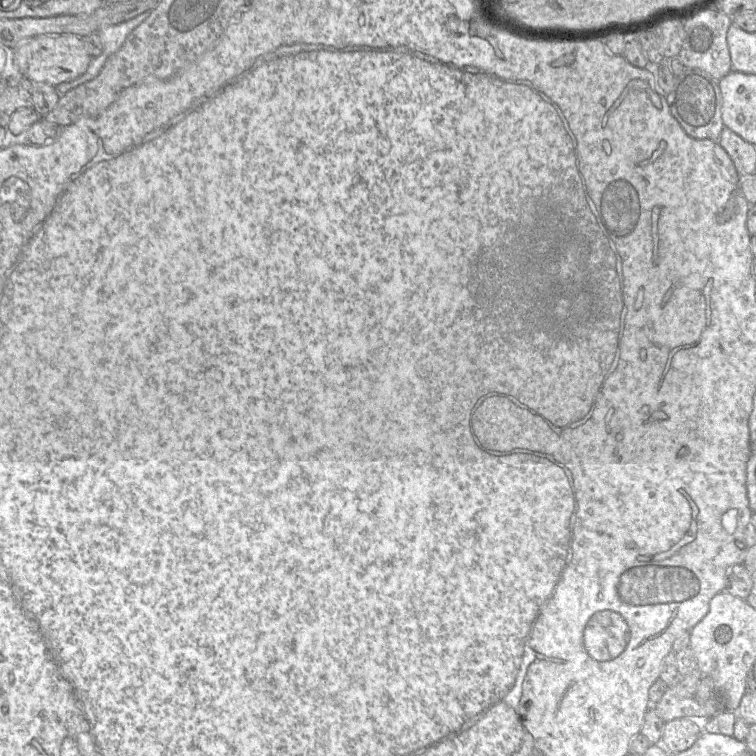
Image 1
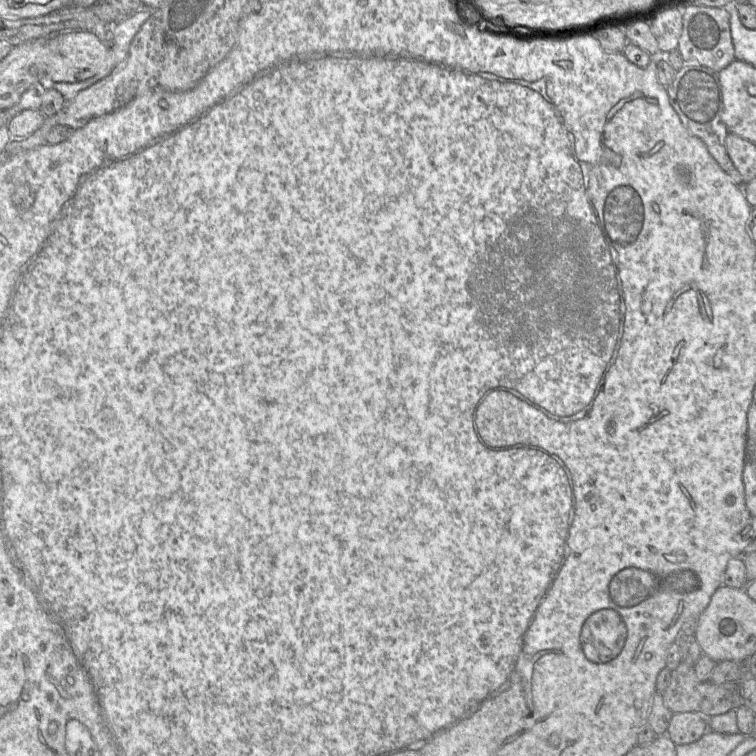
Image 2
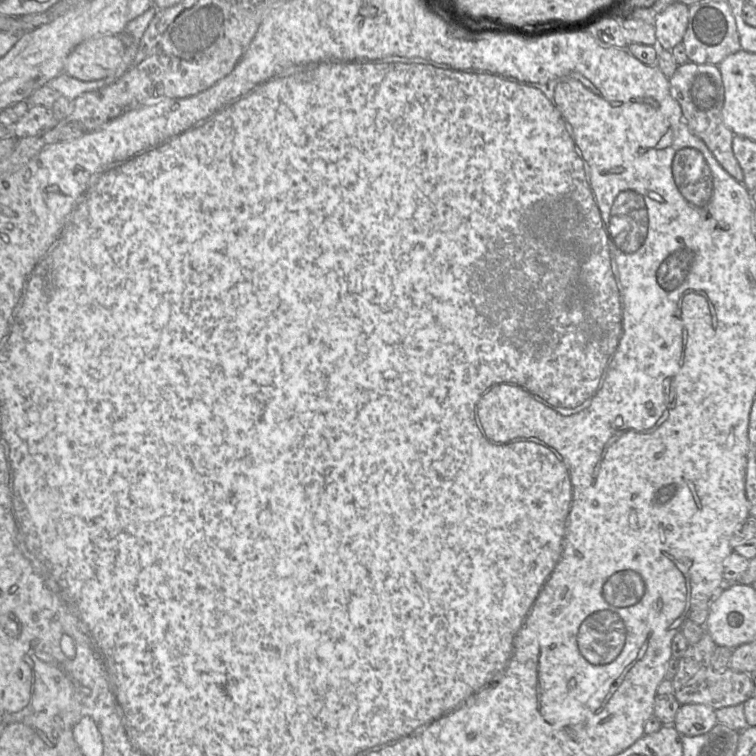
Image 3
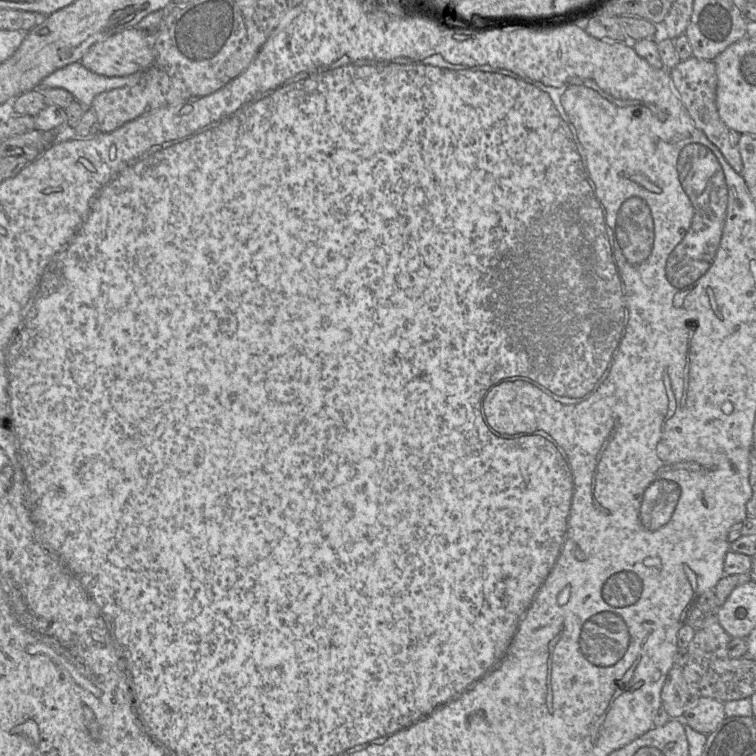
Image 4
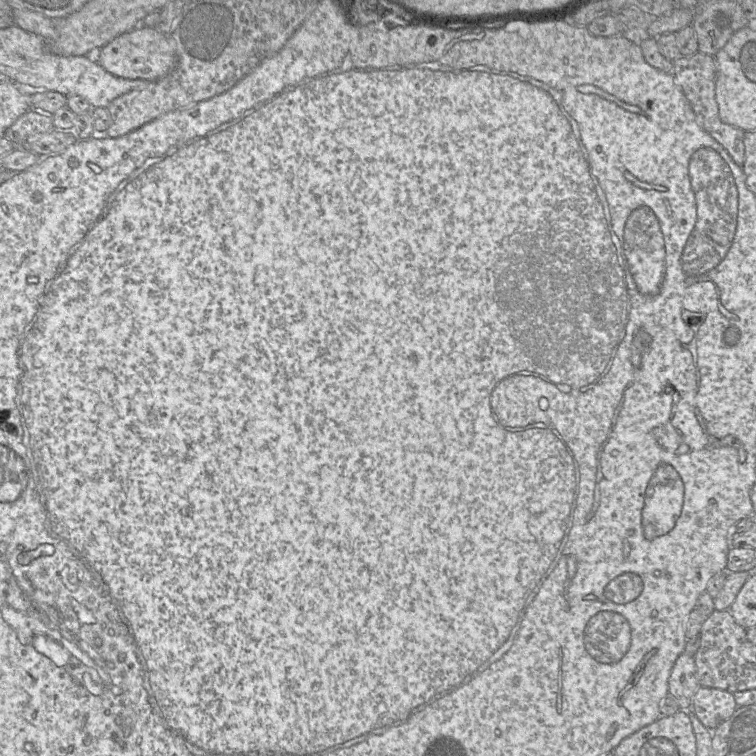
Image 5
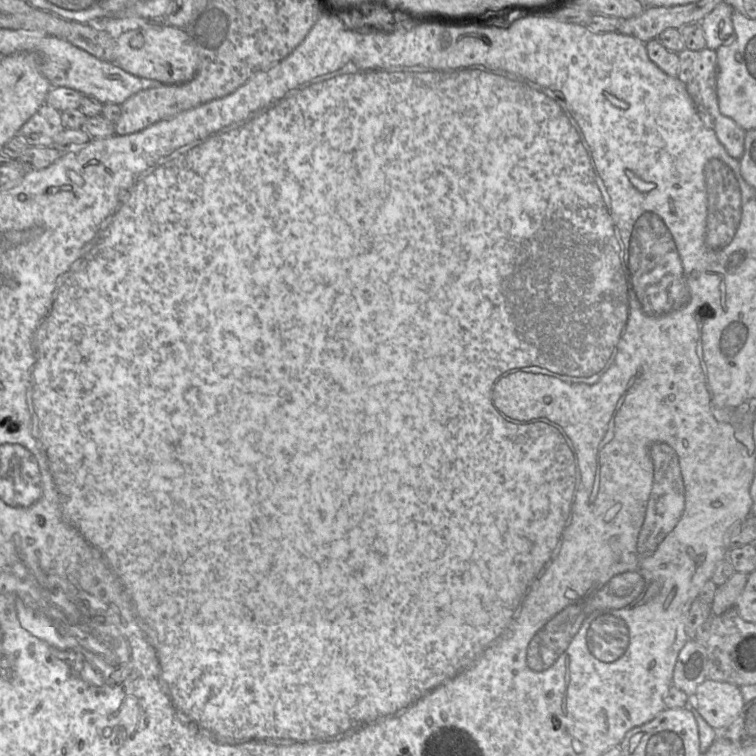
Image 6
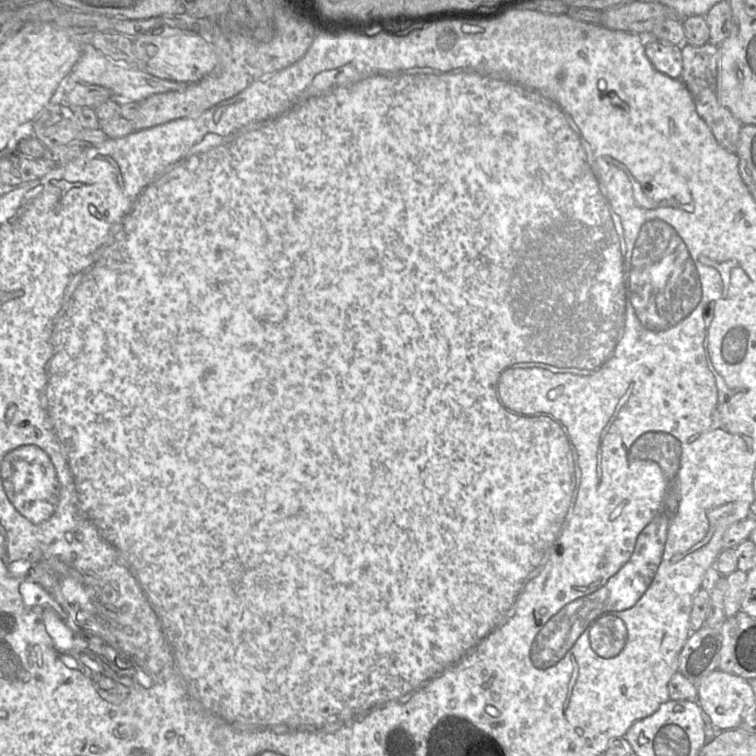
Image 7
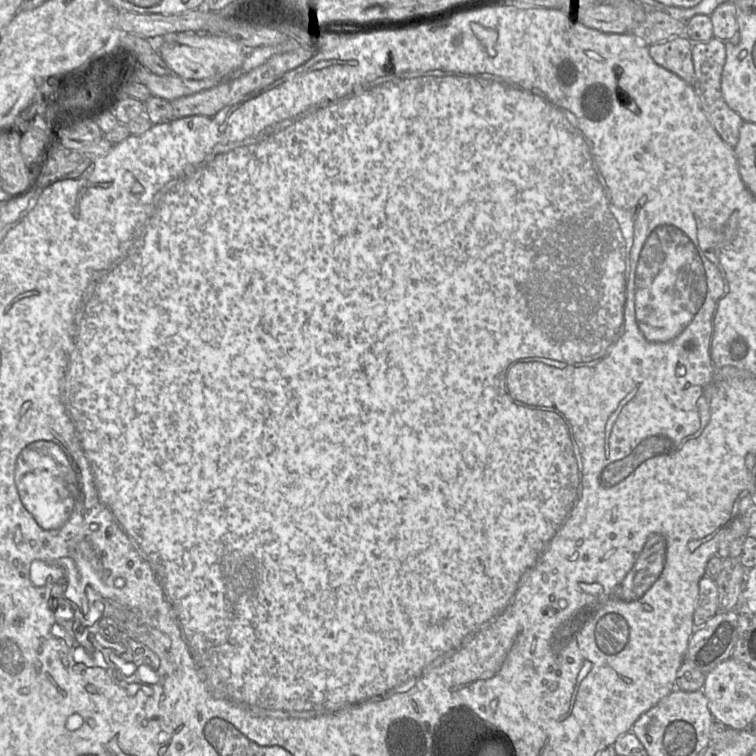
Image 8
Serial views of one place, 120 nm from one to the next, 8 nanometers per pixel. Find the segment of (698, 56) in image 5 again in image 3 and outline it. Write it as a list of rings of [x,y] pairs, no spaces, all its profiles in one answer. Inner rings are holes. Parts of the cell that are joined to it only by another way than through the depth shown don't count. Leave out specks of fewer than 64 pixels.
[[[687,62],[677,67],[669,83],[670,94],[680,105],[689,131],[704,142],[719,164],[736,181],[743,183],[743,171],[732,149],[734,134],[722,121],[724,86],[718,65]]]

